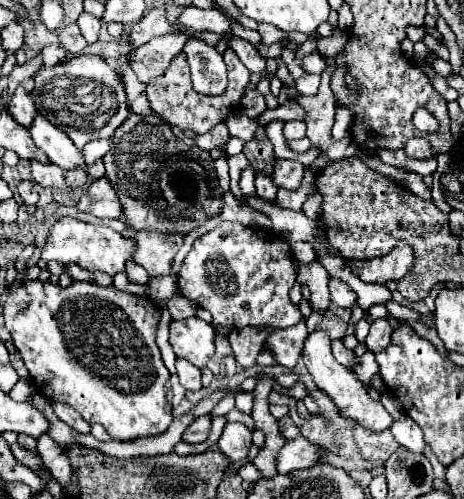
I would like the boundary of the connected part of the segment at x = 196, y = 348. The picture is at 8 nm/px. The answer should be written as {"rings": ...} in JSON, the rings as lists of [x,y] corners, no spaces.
{"rings":[[[196,316],[170,324],[170,344],[176,356],[192,362],[196,368],[204,368],[214,356],[214,336],[216,330]]]}

